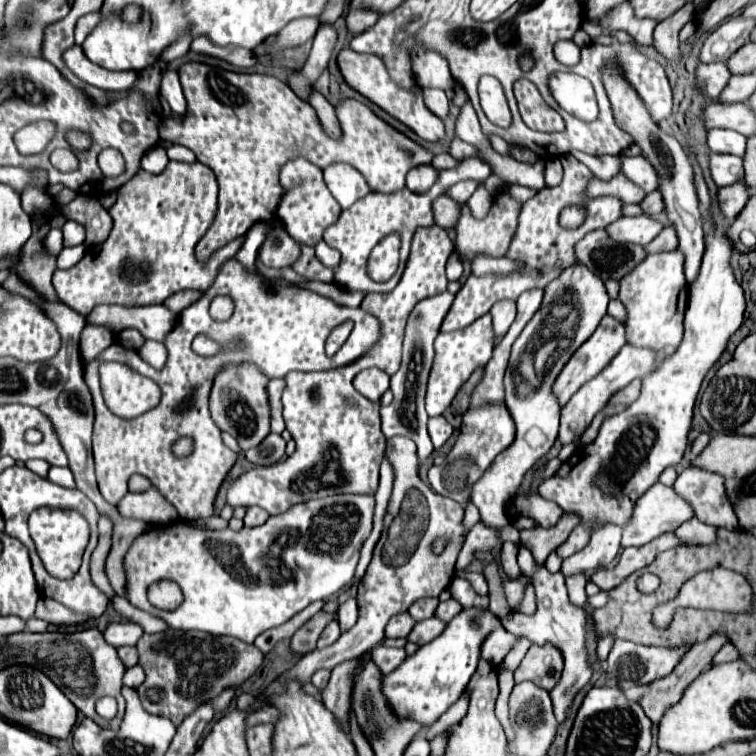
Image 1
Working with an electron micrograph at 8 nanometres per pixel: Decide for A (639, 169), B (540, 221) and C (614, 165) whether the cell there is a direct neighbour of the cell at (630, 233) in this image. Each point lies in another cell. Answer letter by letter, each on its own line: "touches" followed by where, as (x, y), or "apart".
A: apart
B: touches (613, 222)
C: apart

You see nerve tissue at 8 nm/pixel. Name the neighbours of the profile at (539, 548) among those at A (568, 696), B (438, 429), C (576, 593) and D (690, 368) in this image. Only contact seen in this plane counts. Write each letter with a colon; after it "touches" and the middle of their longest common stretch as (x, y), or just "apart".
A: touches (535, 561)
B: apart
C: apart
D: touches (573, 515)

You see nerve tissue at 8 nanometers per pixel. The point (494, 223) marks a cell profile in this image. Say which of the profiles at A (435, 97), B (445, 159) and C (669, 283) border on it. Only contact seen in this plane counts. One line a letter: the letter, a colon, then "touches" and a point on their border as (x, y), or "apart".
A: apart
B: apart
C: apart

